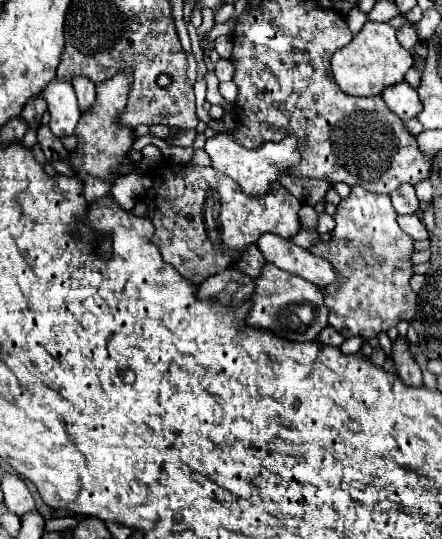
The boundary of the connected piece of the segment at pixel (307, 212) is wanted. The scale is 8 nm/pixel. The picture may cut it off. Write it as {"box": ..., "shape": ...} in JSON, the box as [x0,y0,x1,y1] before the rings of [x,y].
{"box":[298,205,318,229],"shape":[[[302,205],[298,217],[300,217],[300,225],[302,225],[304,229],[316,229],[316,225],[318,225],[318,215],[316,215],[314,207]]]}

